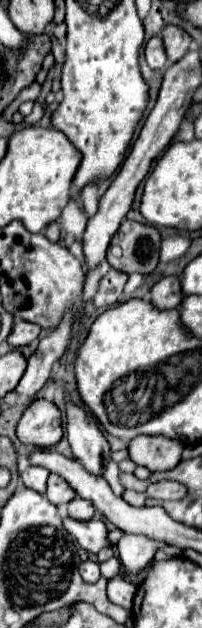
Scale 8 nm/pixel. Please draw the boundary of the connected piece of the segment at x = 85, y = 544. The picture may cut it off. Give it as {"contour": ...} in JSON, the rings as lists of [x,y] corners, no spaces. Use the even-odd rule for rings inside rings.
{"contour":[[[64,516],[62,522],[64,522],[64,528],[78,540],[78,544],[84,550],[98,554],[104,546],[110,546],[110,542],[106,538],[108,530],[106,530],[102,520],[92,518],[92,520],[86,520],[86,522],[80,522],[80,520],[74,520],[70,516]]]}

